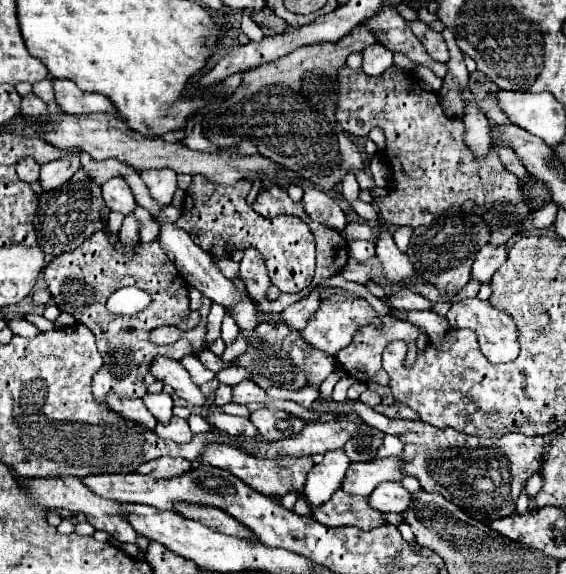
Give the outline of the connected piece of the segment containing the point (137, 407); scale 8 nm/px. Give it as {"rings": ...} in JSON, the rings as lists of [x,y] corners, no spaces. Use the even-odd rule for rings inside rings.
{"rings":[[[108,394],[104,396],[104,402],[128,420],[140,420],[140,424],[148,424],[148,428],[156,426],[156,418],[148,412],[148,408],[144,408],[142,398],[120,398],[116,394]]]}

